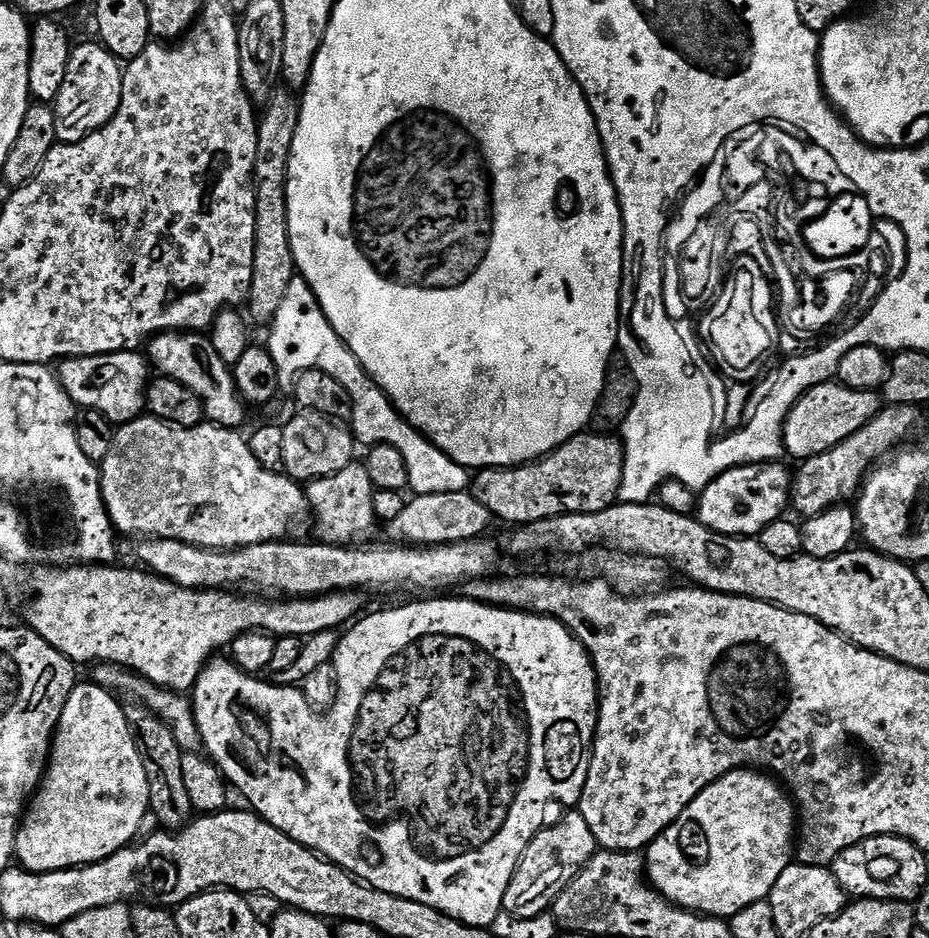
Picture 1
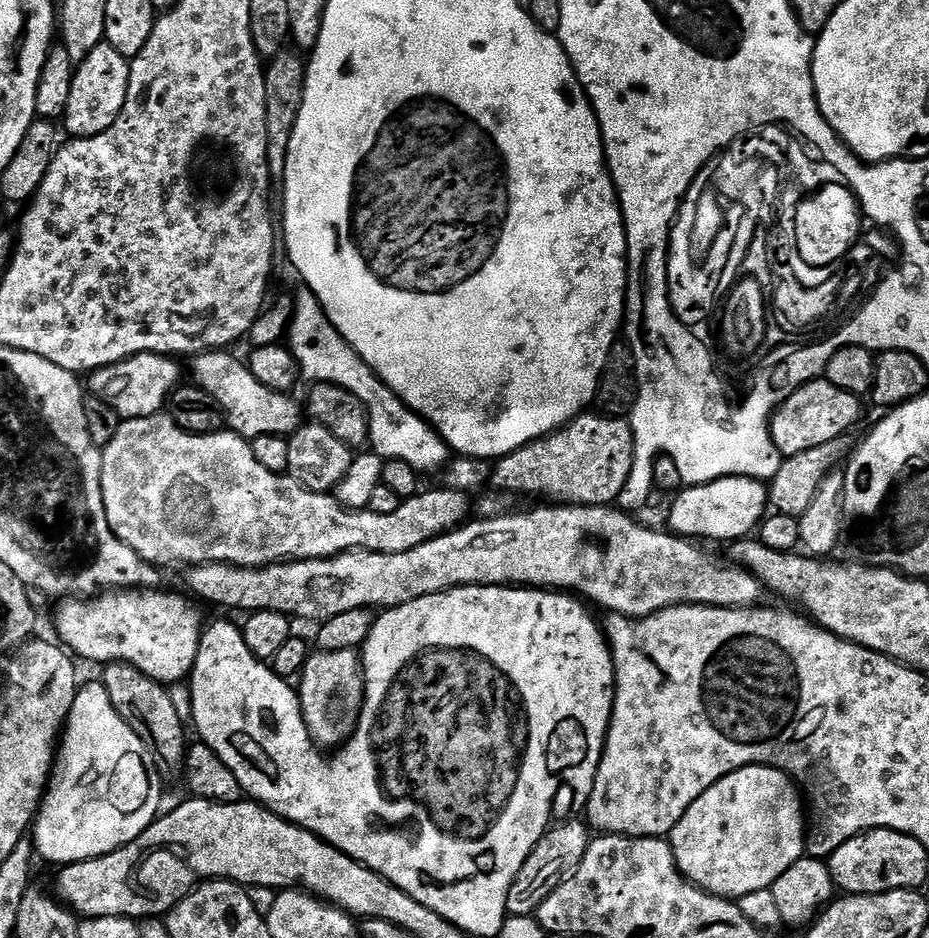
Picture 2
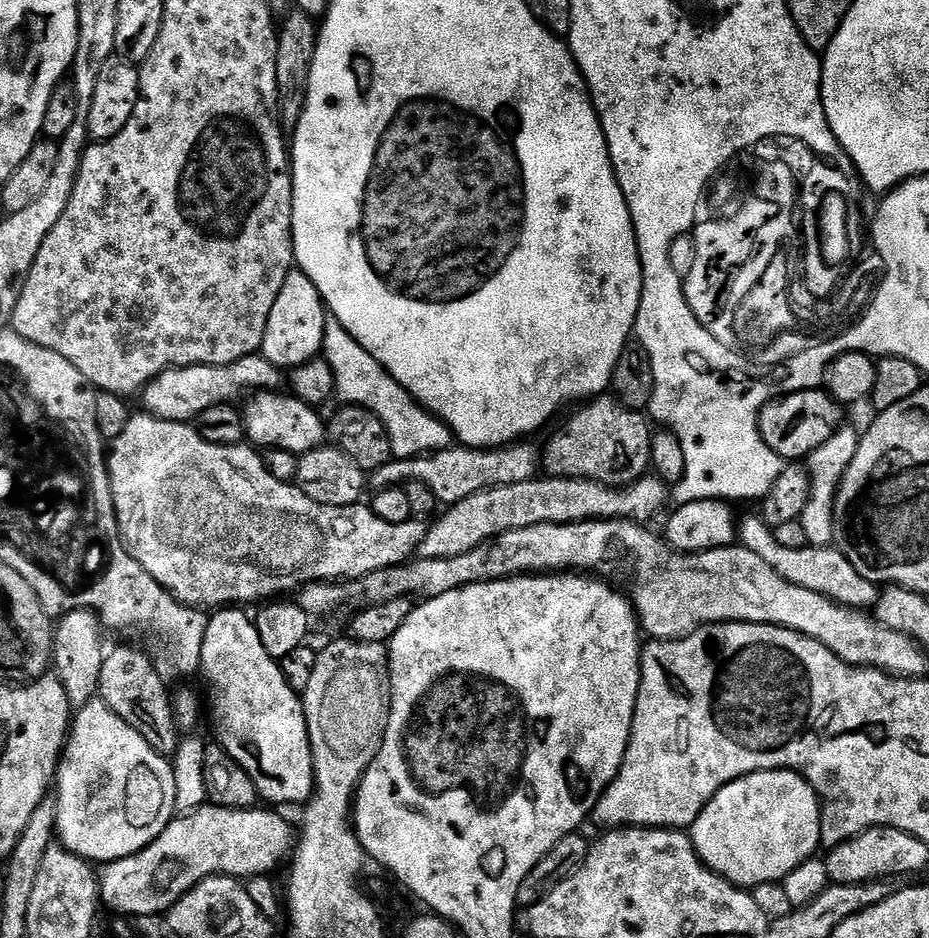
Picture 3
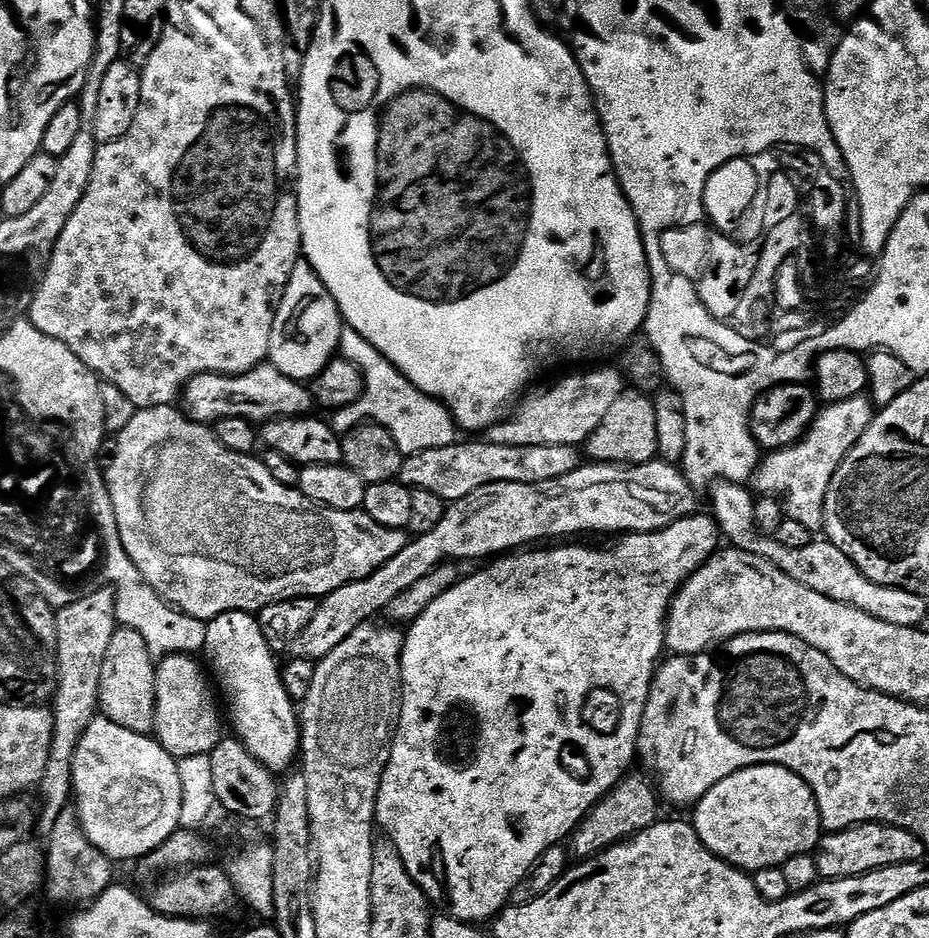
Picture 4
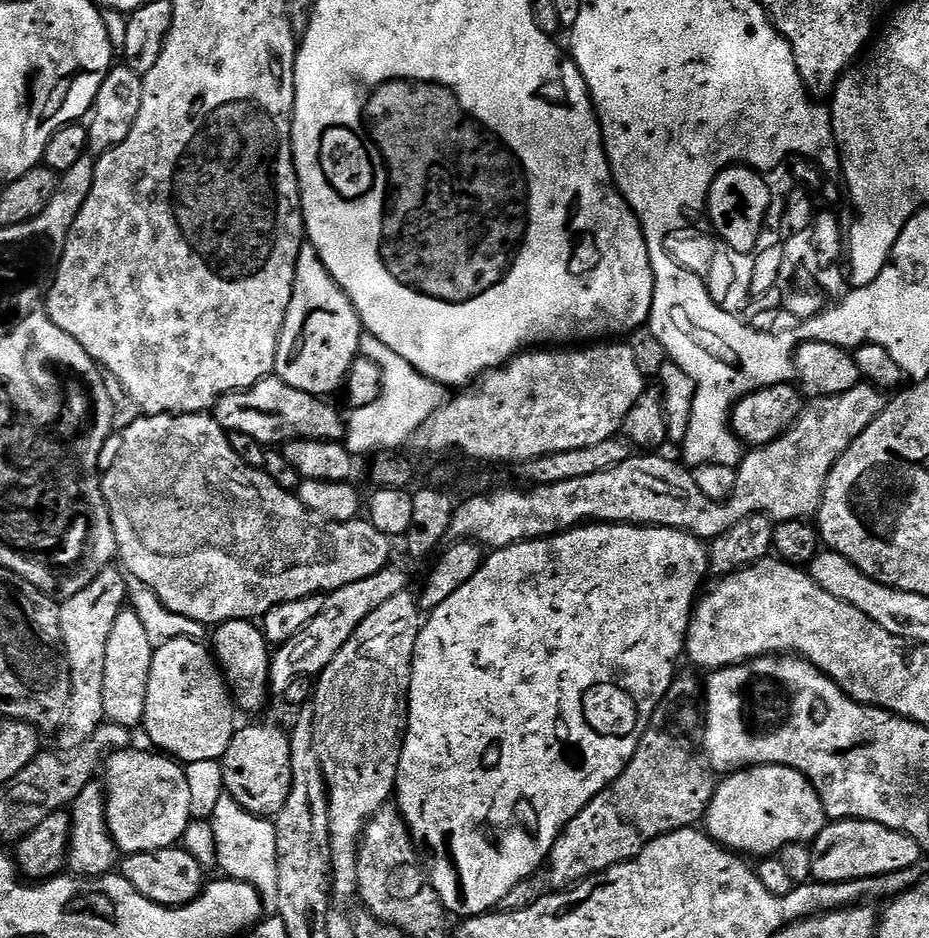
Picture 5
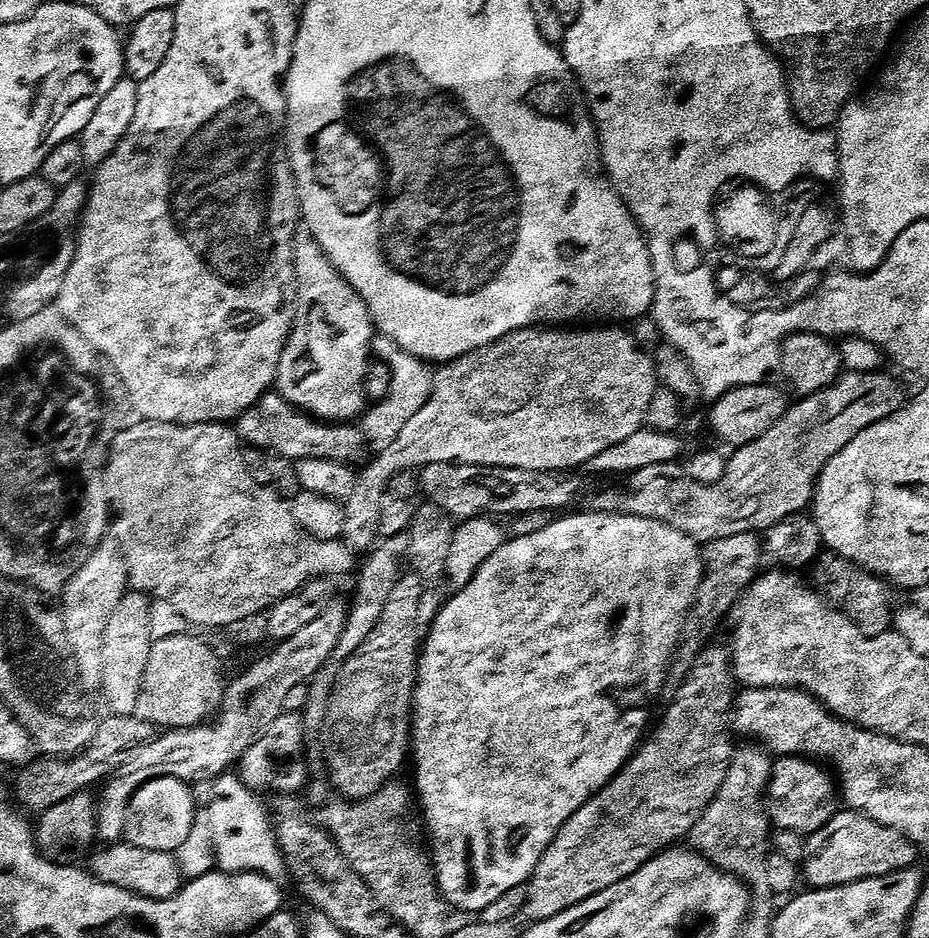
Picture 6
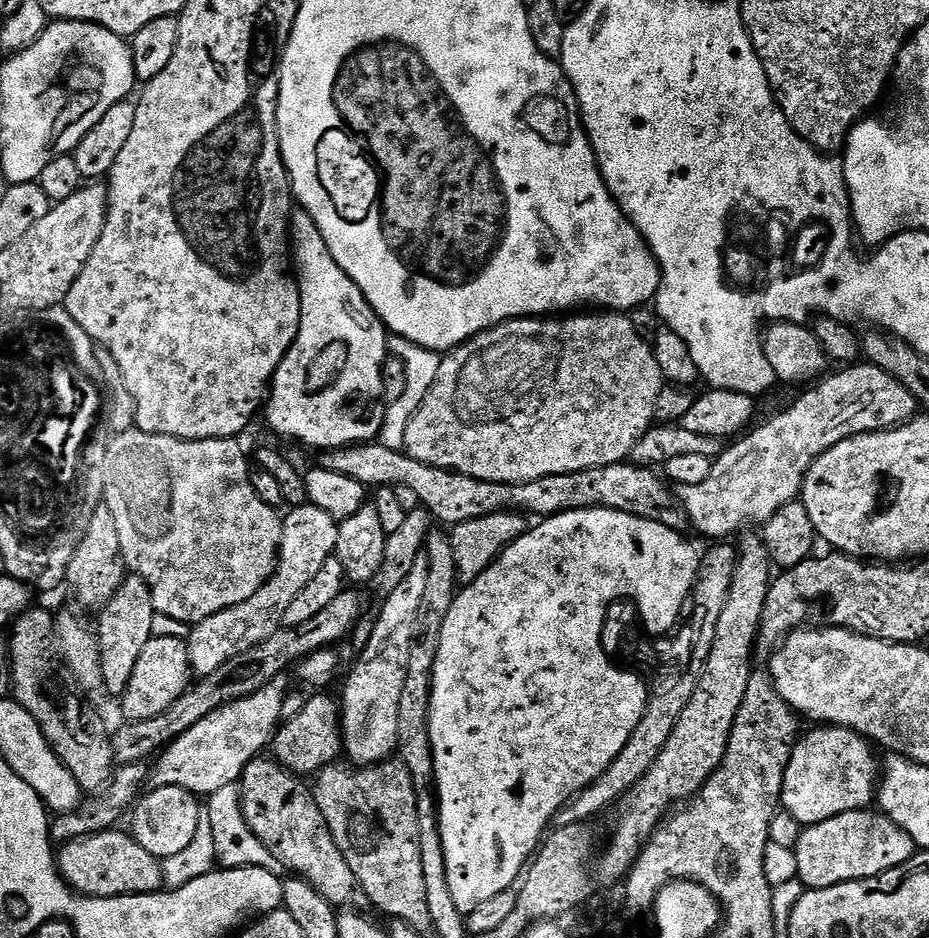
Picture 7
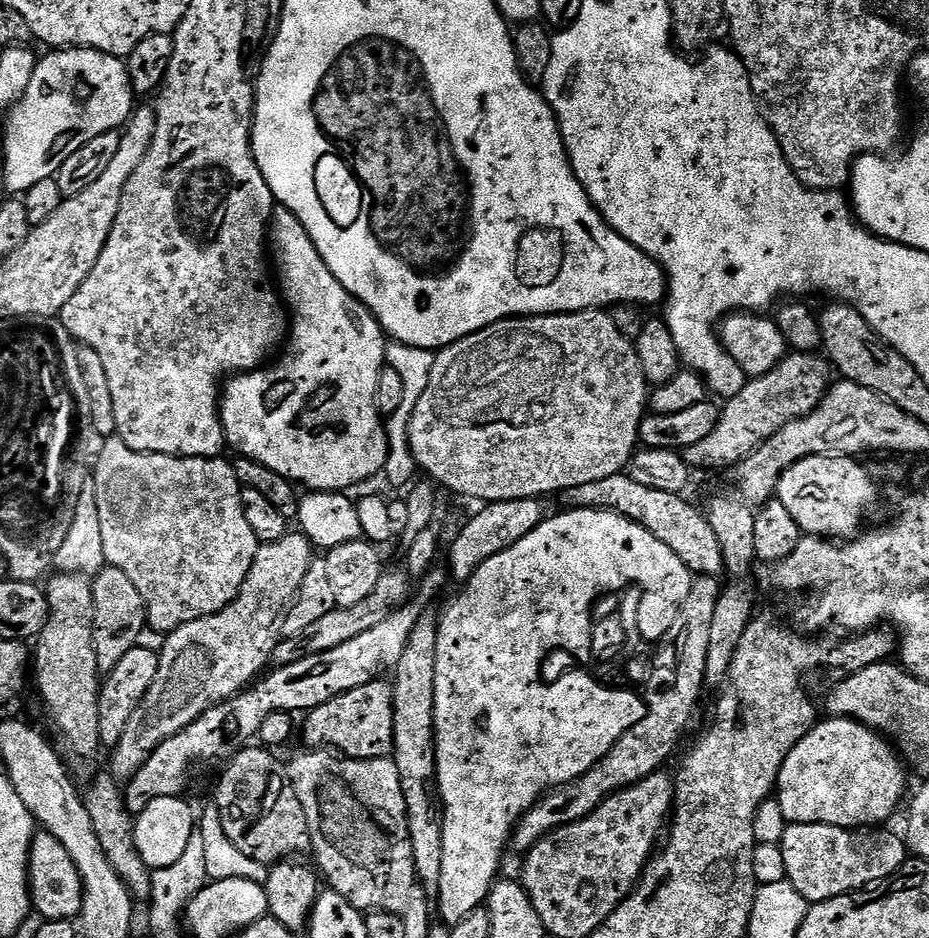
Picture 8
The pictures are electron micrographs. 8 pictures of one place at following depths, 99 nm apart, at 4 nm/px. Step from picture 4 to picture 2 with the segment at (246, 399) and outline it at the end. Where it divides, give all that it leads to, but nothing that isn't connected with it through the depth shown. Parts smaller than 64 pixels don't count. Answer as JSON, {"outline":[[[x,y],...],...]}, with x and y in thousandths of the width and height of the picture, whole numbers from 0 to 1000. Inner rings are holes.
{"outline":[[[154,375],[142,380],[130,388],[108,392],[93,405],[93,414],[100,423],[108,423],[129,443],[130,449],[171,443],[178,438],[191,414],[195,413],[194,392],[184,380],[172,380],[168,375]]]}

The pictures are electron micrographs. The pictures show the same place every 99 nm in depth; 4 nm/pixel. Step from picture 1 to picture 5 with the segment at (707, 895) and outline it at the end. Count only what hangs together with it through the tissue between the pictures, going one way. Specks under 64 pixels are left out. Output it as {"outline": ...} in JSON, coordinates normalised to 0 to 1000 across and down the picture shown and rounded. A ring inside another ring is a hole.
{"outline":[[[819,814],[780,826],[772,835],[762,860],[760,887],[783,907],[831,915],[847,900],[877,896],[888,877],[885,855],[867,827],[841,814]]]}

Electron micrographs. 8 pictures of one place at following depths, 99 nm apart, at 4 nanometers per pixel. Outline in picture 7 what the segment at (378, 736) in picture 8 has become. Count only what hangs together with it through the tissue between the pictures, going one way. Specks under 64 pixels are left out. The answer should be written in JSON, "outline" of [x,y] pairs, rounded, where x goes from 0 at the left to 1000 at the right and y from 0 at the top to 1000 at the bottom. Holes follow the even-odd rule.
{"outline":[[[353,740],[333,741],[325,759],[320,764],[302,771],[291,794],[292,801],[297,801],[297,813],[324,829],[332,829],[332,826],[335,828],[343,824],[346,819],[352,819],[368,802],[366,757],[361,745],[356,746],[349,741]]]}

